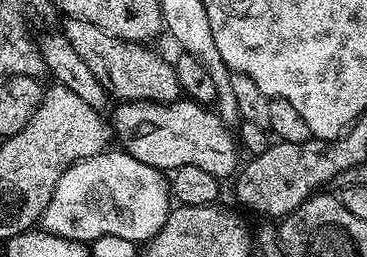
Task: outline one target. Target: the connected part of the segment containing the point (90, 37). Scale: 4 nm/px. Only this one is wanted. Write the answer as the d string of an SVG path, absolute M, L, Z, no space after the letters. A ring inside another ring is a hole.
M68 18L64 23L65 41L71 46L71 50L75 50L75 54L79 54L79 58L83 58L83 62L87 62L87 66L91 66L91 74L95 74L95 78L104 86L110 97L114 96L114 101L150 100L156 104L174 104L176 100L182 99L183 93L179 86L179 78L175 78L173 64L165 61L159 53L152 52L149 49L152 47L115 38L99 30L99 26L91 26L91 22L83 22L83 18Z

